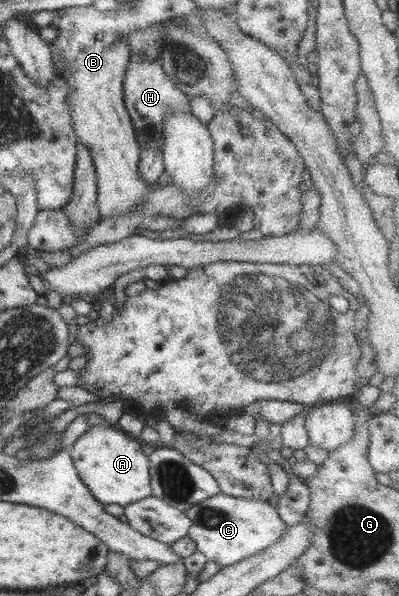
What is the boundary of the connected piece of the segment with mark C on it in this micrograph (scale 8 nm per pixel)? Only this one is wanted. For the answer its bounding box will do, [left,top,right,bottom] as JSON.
[184,493,289,566]

